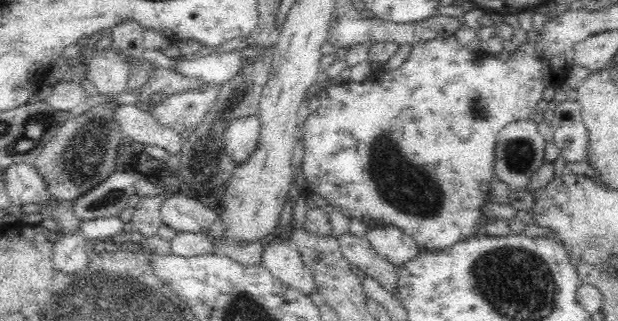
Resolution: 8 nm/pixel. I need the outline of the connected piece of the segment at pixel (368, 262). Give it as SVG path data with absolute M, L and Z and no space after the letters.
M347 233L337 240L341 253L349 264L355 265L358 270L377 280L381 283L381 287L394 296L398 267L380 258L366 238Z

